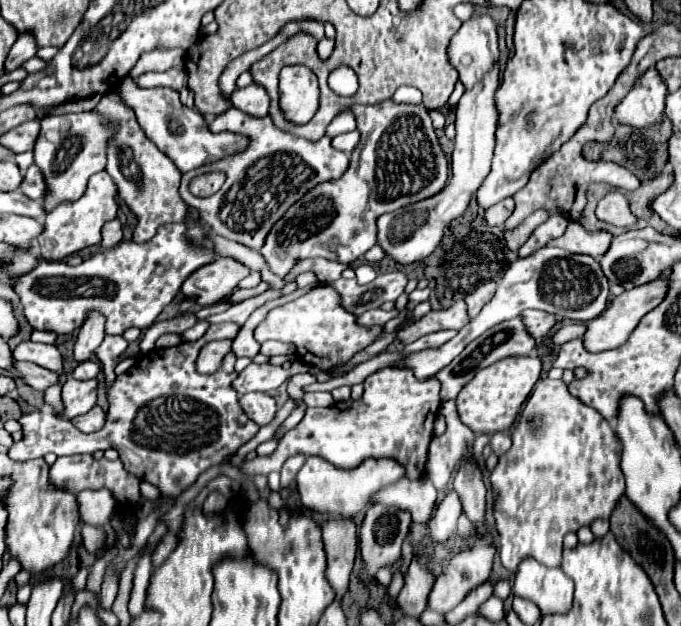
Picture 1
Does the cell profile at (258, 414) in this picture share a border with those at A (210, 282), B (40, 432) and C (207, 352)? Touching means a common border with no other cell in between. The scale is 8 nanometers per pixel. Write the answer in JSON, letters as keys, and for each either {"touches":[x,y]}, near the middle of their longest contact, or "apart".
{"A":"apart","B":{"touches":[245,413]},"C":"apart"}

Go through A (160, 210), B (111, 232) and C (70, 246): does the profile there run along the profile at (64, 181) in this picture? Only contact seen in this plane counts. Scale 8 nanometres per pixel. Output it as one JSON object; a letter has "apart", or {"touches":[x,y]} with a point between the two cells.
{"A":{"touches":[108,137]},"B":"apart","C":{"touches":[81,196]}}

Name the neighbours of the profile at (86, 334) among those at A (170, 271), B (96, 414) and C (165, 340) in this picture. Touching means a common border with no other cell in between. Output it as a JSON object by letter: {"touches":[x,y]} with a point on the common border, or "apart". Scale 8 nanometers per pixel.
{"A":{"touches":[101,315]},"B":"apart","C":"apart"}

